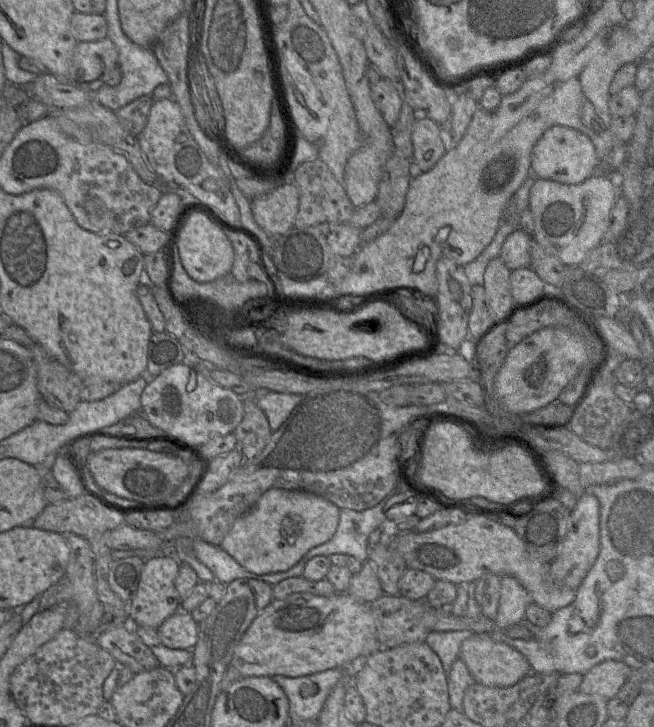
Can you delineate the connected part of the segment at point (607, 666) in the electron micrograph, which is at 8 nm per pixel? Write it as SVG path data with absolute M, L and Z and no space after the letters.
M606 660L593 666L583 675L577 689L583 694L597 695L605 700L616 697L622 685L629 680L630 668L623 662Z

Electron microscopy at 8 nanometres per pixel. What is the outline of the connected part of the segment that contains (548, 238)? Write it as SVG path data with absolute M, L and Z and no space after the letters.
M597 171L580 184L538 178L530 189L529 208L534 216L533 238L565 266L578 266L604 241L610 213L619 196L610 178Z

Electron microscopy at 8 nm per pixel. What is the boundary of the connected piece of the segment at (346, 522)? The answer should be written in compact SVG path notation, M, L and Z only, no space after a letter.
M389 493L374 507L363 510L355 511L348 508L340 509L339 524L334 536L326 543L316 546L310 549L304 557L292 568L283 572L268 573L268 574L257 574L257 578L262 578L267 581L271 581L271 586L279 583L280 581L295 577L295 573L298 573L298 577L302 576L305 565L303 565L308 559L312 559L315 556L329 556L332 554L347 554L355 557L362 563L368 561L369 556L369 545L368 537L372 531L378 527L388 526L388 520L384 514L384 506L391 497Z

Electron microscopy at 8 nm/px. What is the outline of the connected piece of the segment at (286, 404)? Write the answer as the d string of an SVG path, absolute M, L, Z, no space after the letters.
M256 390L252 395L264 411L272 432L276 431L289 417L303 396L269 390Z

